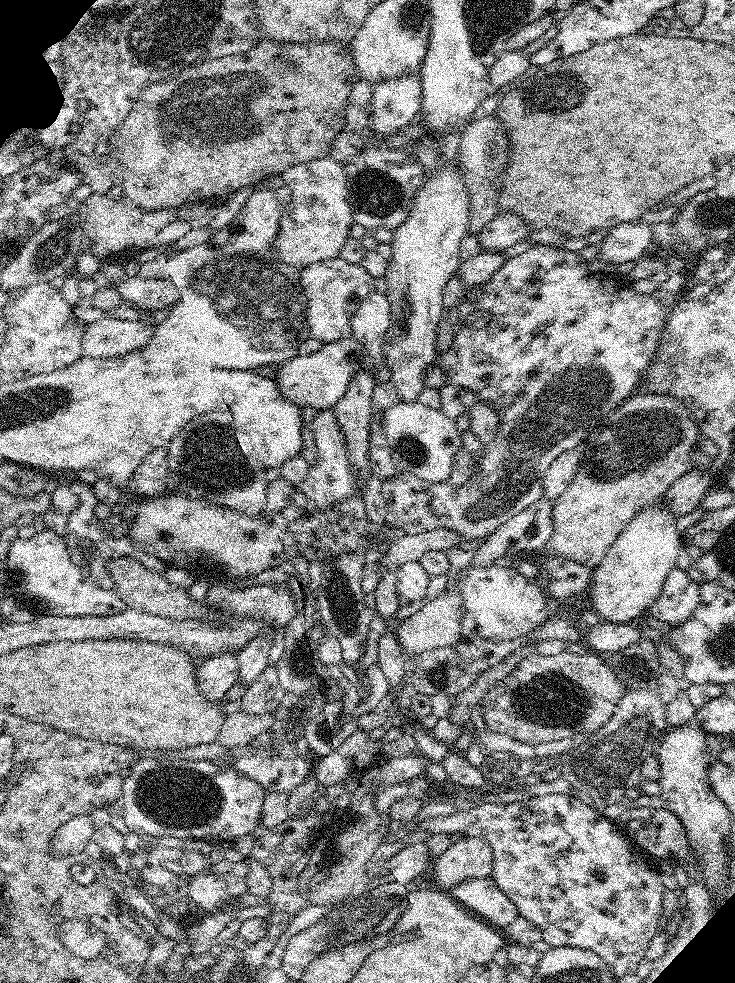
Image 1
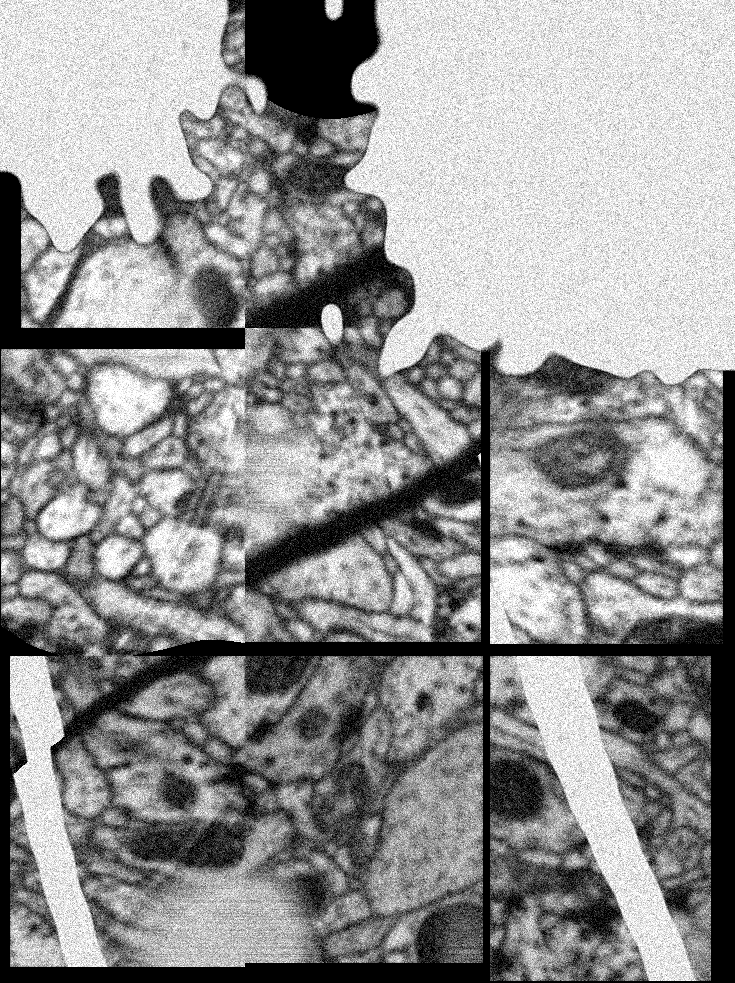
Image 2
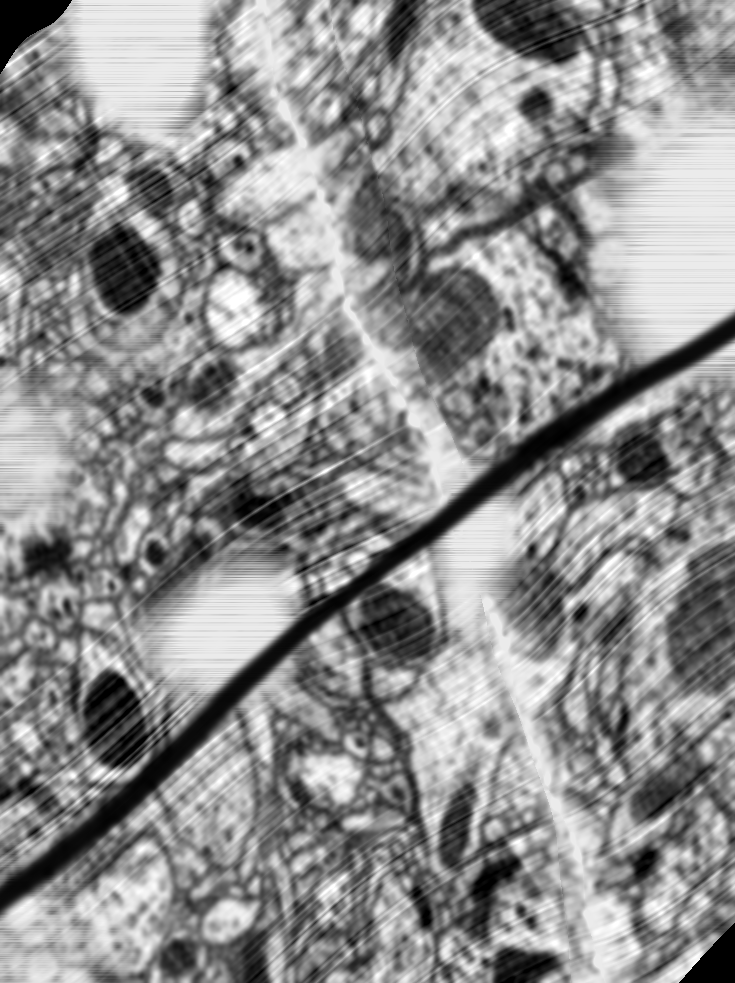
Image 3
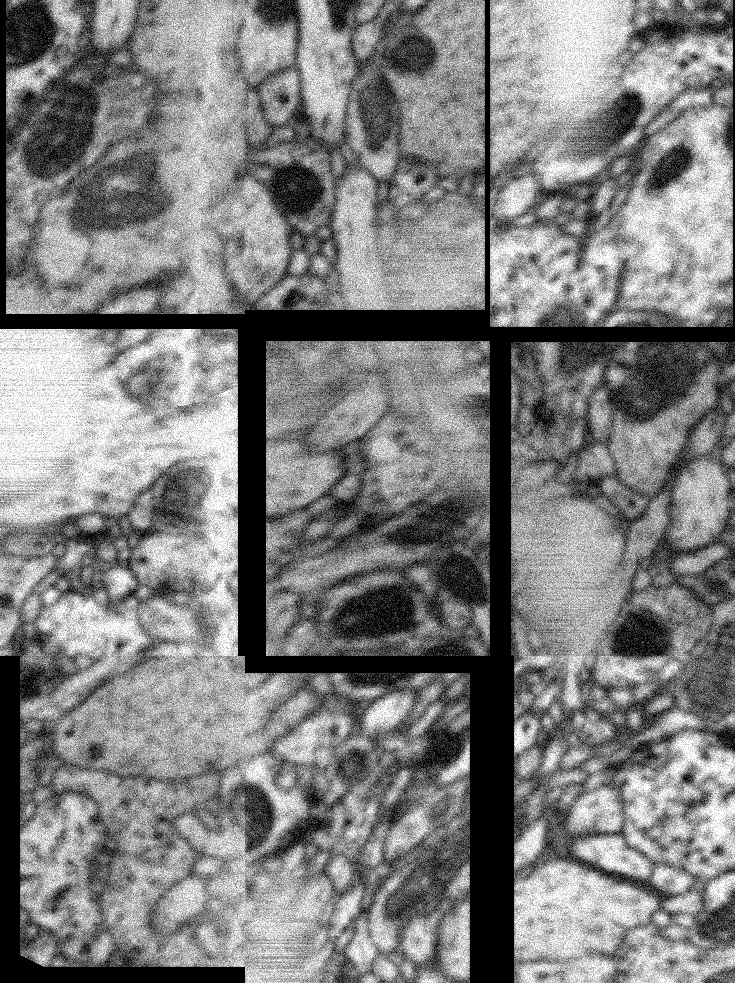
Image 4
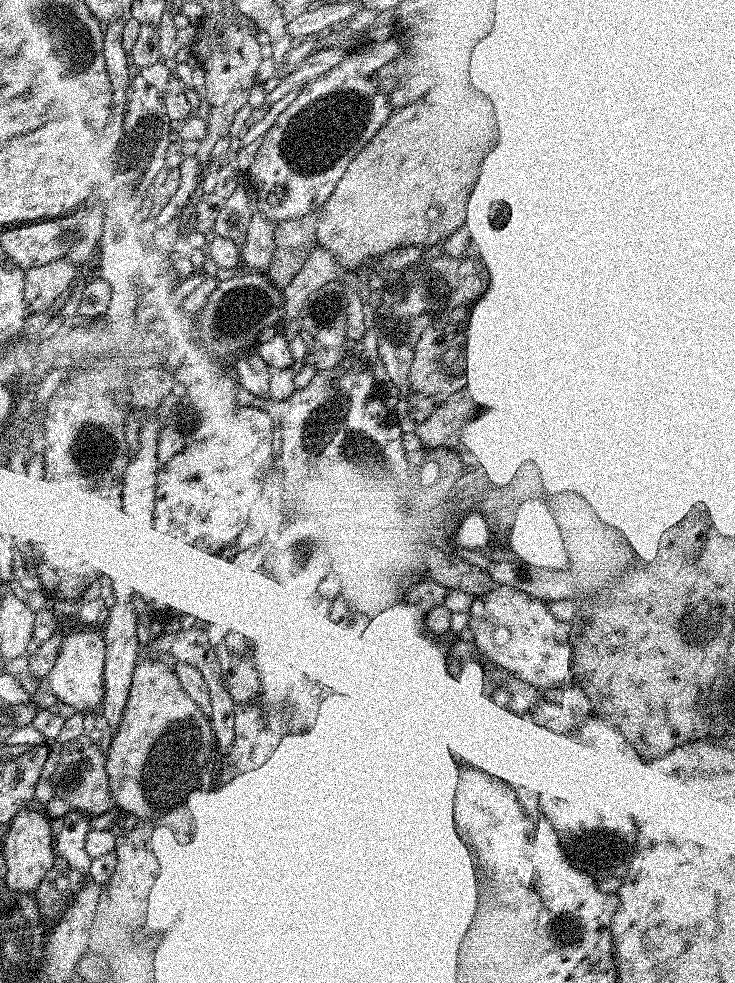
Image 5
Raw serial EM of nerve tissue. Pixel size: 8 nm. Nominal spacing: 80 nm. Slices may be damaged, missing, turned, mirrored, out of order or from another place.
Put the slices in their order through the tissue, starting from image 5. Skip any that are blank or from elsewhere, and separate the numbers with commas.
5, 2, 4, 1, 3

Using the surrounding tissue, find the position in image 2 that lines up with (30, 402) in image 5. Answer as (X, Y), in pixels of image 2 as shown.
(544, 873)

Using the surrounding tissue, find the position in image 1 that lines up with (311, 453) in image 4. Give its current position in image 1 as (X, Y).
(271, 402)

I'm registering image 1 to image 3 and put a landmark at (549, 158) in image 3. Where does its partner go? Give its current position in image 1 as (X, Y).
(719, 270)

